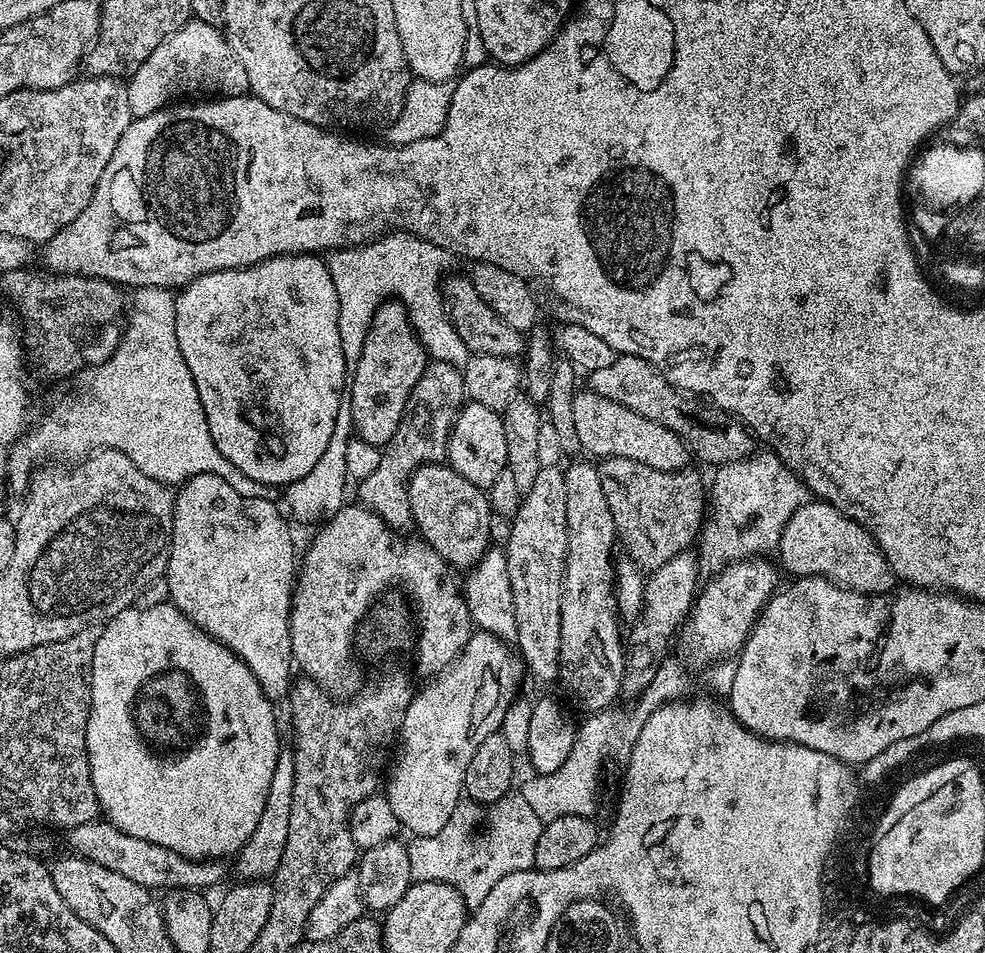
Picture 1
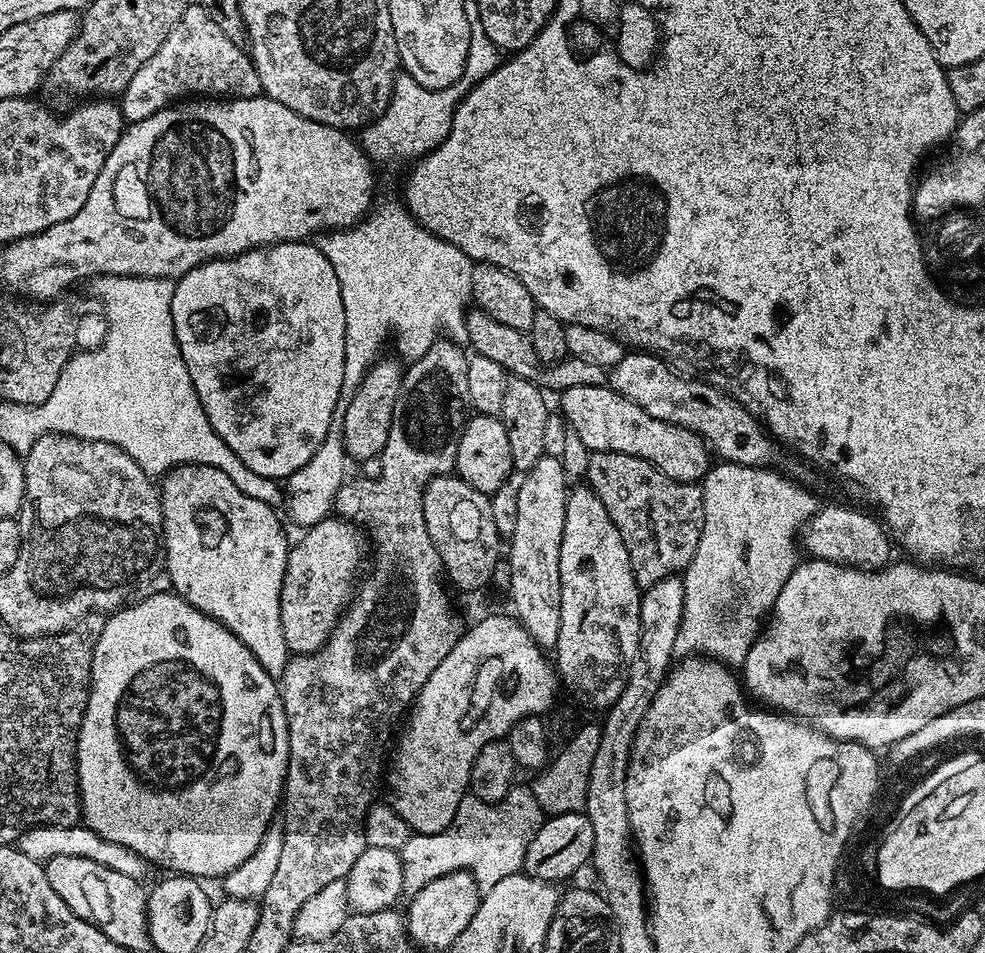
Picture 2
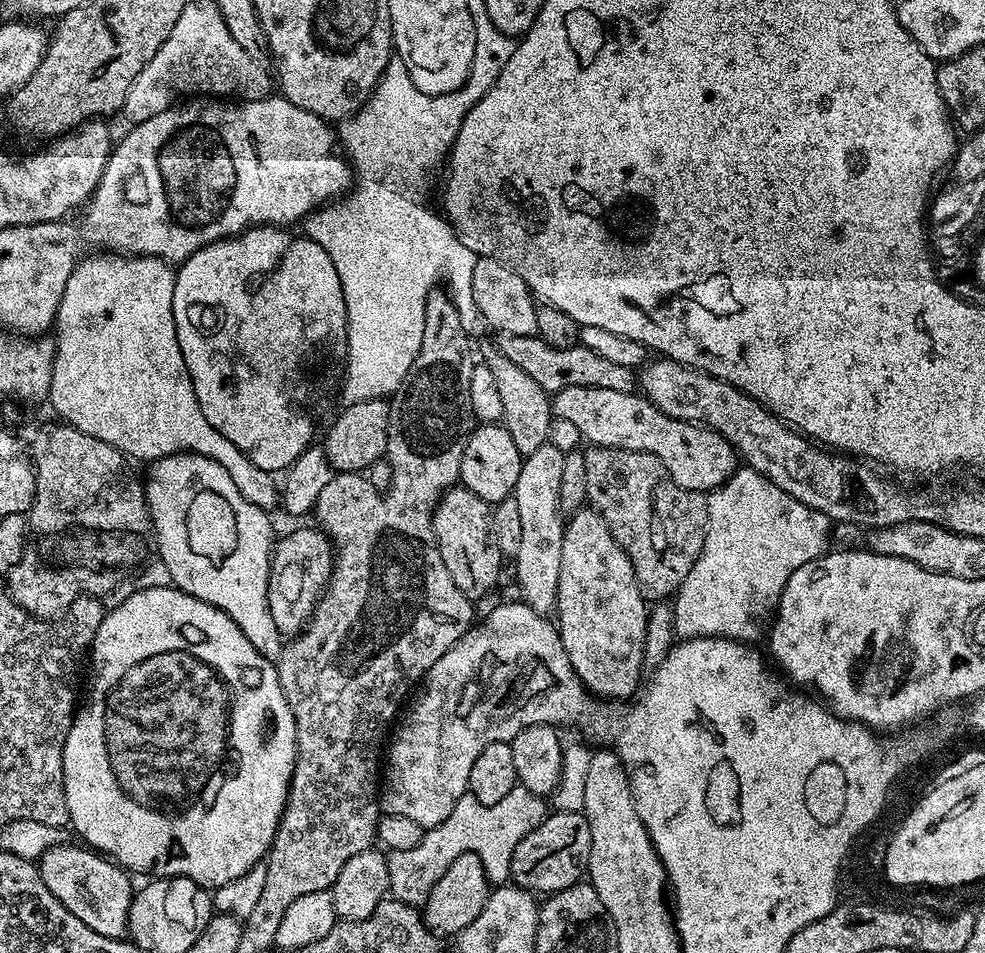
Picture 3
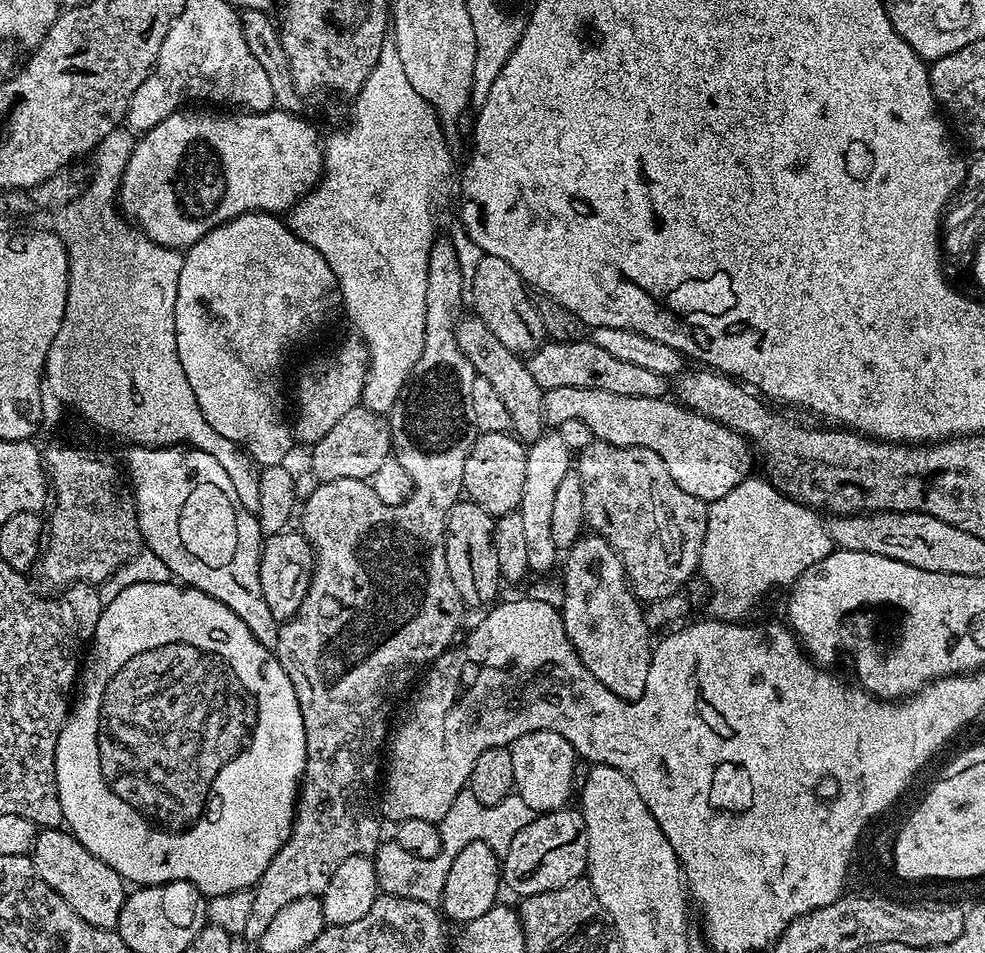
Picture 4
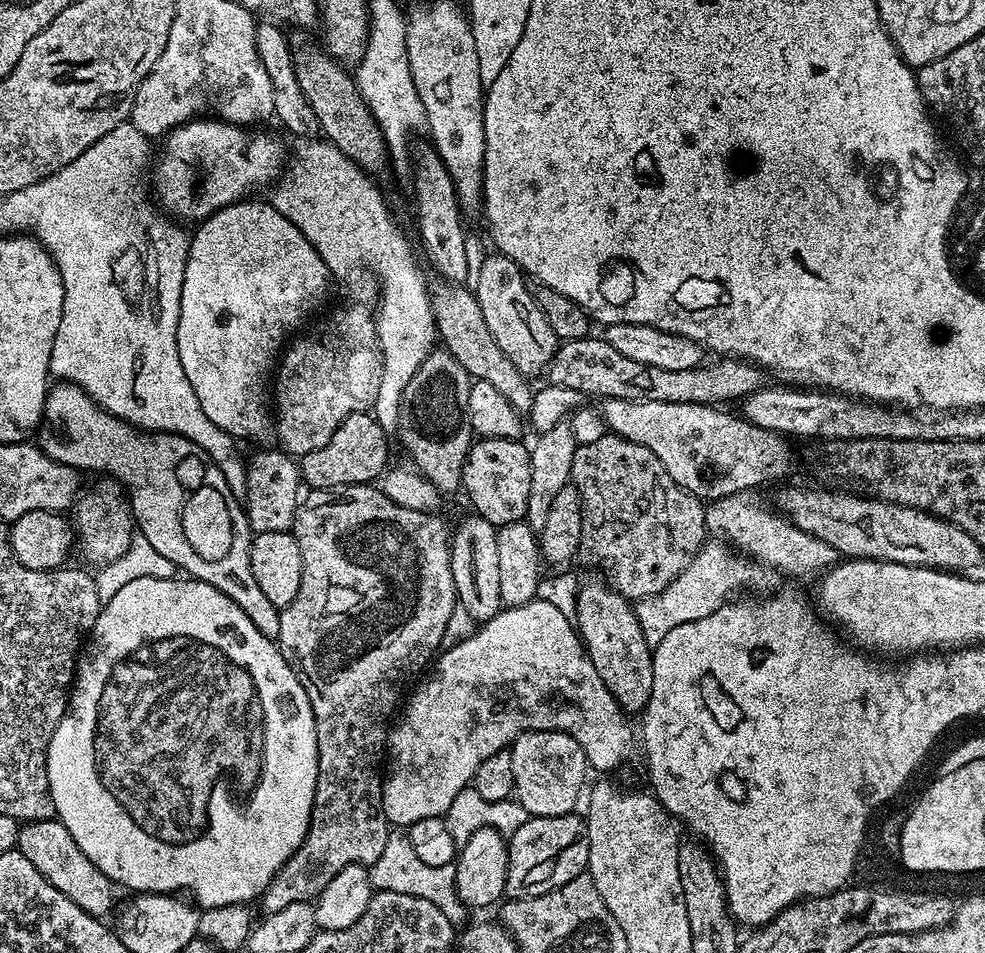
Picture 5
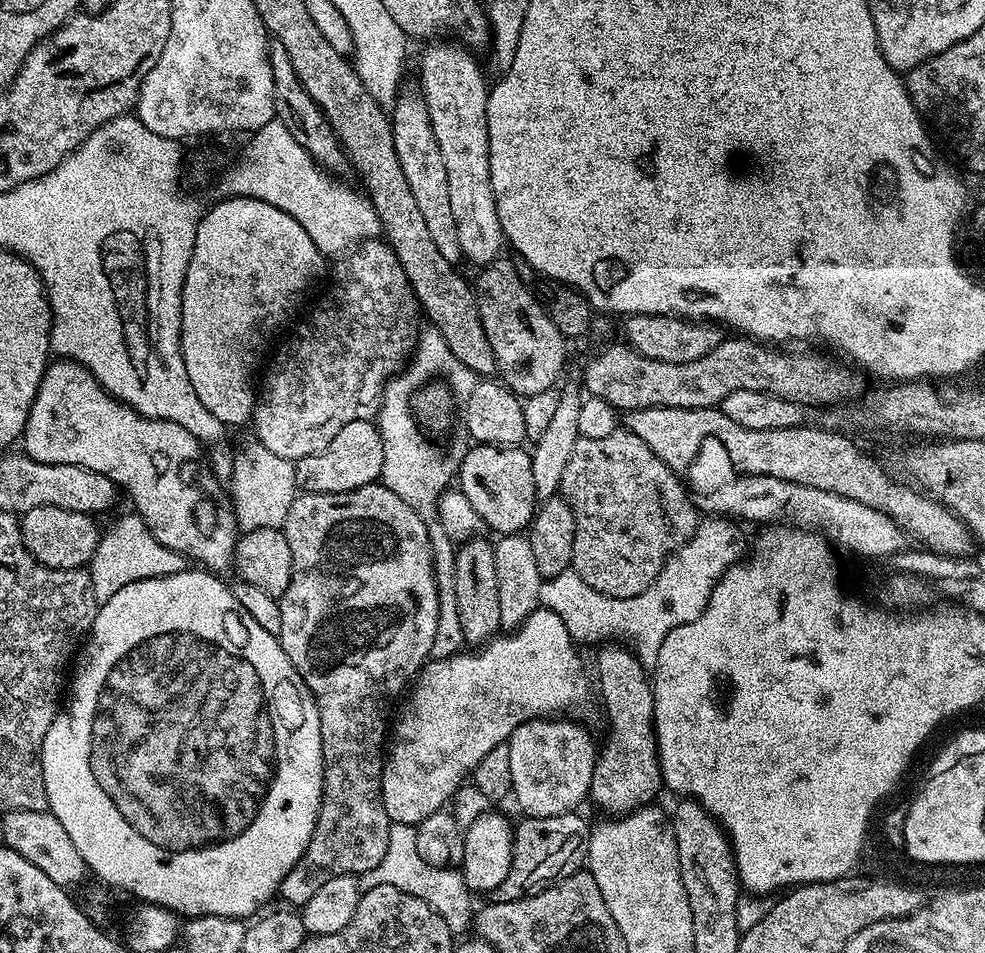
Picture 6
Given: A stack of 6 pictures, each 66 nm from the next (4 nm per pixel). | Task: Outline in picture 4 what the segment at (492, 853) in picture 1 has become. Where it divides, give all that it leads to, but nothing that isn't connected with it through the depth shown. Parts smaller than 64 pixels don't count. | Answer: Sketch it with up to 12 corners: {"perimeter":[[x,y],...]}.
{"perimeter":[[460,792],[438,822],[442,846],[418,858],[381,843],[380,892],[439,905],[458,850],[503,854],[533,818],[518,795],[482,806]]}

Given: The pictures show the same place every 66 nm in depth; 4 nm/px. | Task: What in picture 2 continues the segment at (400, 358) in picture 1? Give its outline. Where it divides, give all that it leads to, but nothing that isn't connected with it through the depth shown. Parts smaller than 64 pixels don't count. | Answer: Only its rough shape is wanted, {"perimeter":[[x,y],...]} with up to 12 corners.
{"perimeter":[[377,359],[346,407],[344,448],[379,457],[402,368]]}

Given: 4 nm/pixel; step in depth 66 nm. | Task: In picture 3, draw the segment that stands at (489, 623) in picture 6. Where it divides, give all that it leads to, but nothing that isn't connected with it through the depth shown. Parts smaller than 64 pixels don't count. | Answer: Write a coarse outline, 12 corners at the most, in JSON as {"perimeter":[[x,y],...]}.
{"perimeter":[[453,486],[432,525],[454,586],[479,601],[502,563],[492,508]]}

